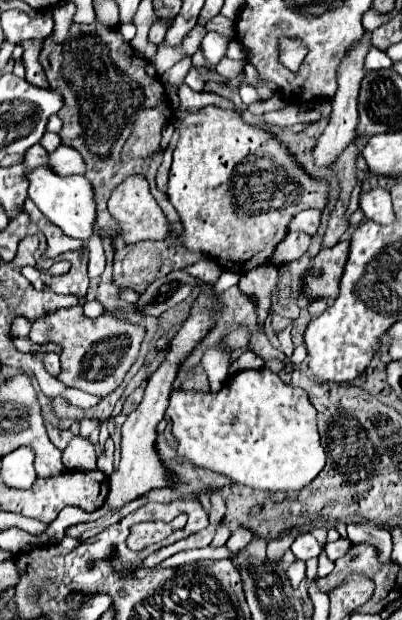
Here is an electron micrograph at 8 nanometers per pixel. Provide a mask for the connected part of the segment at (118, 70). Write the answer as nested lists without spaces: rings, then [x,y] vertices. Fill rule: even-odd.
[[[99,22],[75,24],[63,44],[55,44],[51,42],[51,38],[47,38],[43,42],[39,62],[47,74],[51,88],[59,92],[65,102],[57,112],[57,116],[63,120],[63,128],[59,132],[61,144],[75,148],[83,156],[87,164],[85,178],[95,186],[99,232],[103,234],[109,231],[117,248],[113,260],[115,284],[121,288],[135,288],[139,294],[143,294],[143,290],[147,290],[151,282],[137,280],[135,272],[123,270],[123,260],[129,256],[129,244],[121,242],[122,239],[116,235],[120,227],[107,210],[107,200],[111,196],[111,190],[119,182],[123,182],[127,176],[141,174],[147,178],[151,194],[161,206],[165,218],[169,218],[169,222],[173,224],[173,232],[181,232],[183,226],[175,208],[171,206],[169,198],[155,186],[155,174],[163,156],[155,156],[155,160],[149,160],[159,148],[161,130],[173,118],[173,112],[165,98],[165,88],[157,72],[153,70],[153,64],[145,58],[135,56],[117,28],[109,28]],[[123,128],[131,128],[131,132],[121,144]]]

